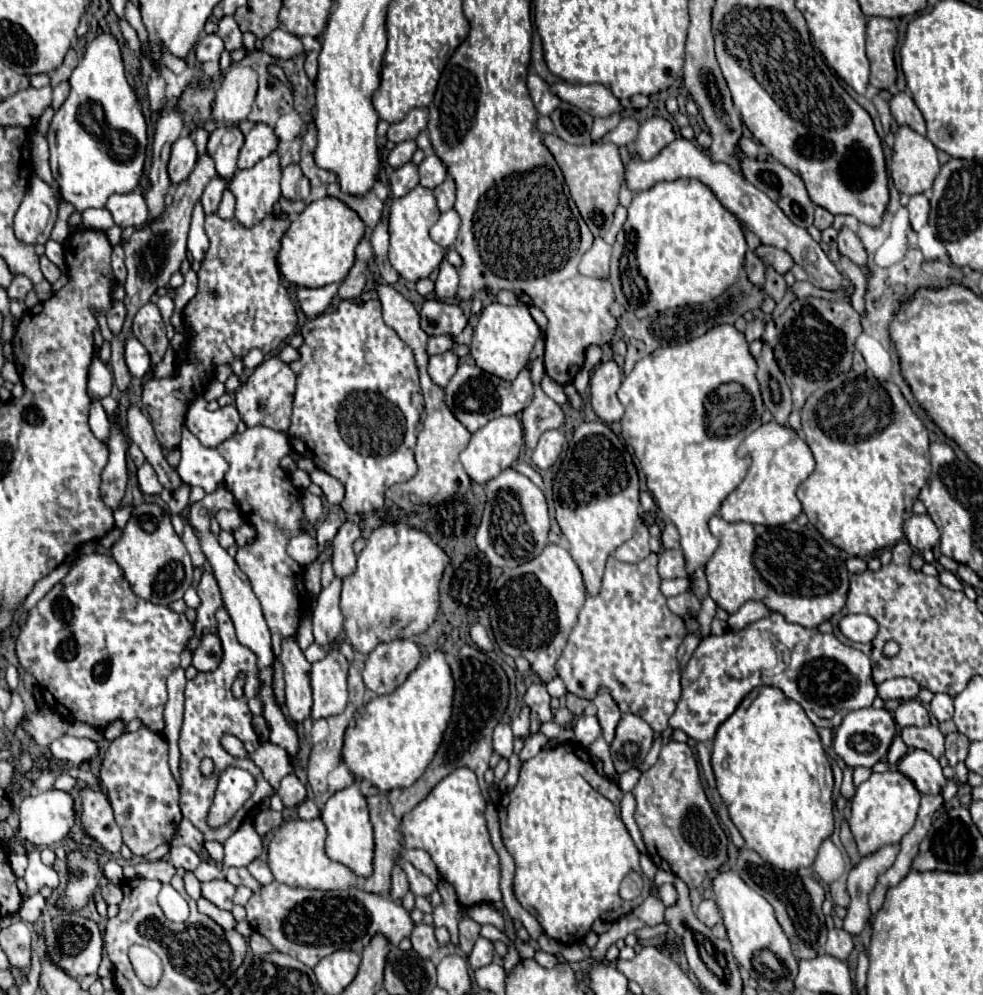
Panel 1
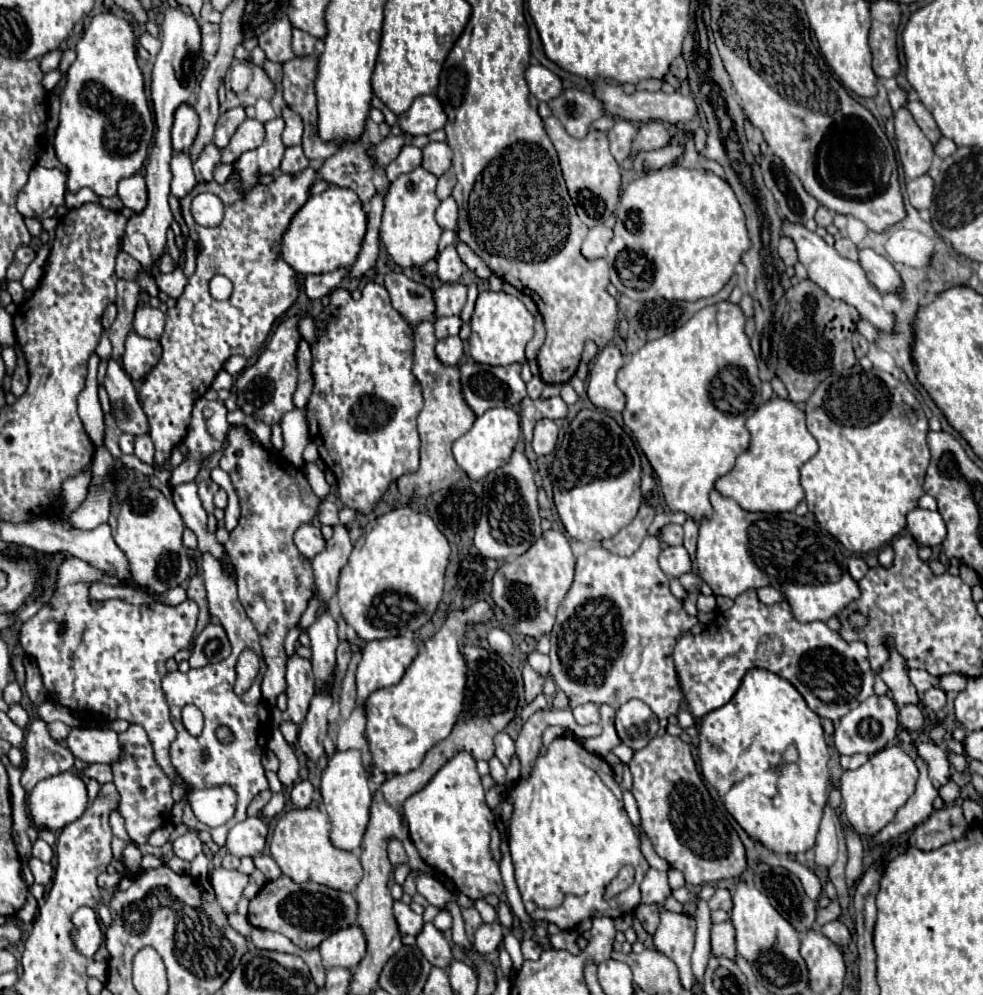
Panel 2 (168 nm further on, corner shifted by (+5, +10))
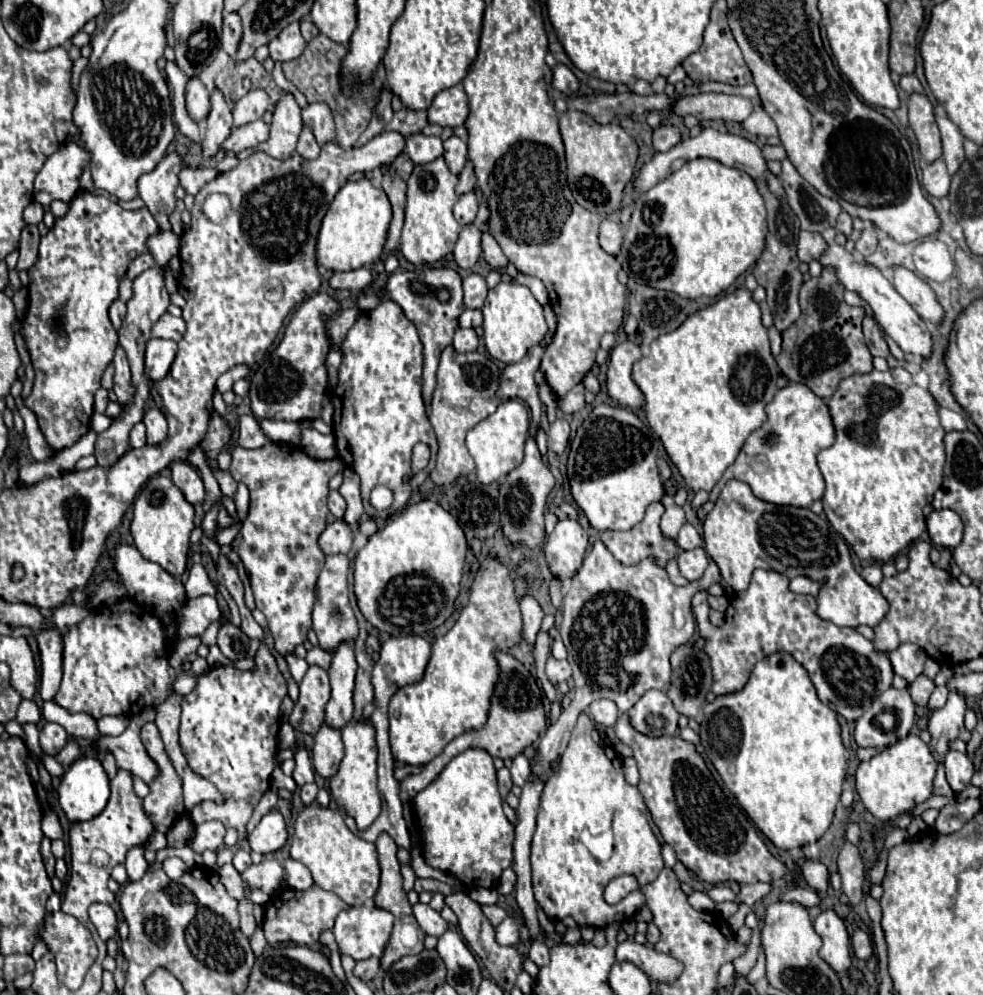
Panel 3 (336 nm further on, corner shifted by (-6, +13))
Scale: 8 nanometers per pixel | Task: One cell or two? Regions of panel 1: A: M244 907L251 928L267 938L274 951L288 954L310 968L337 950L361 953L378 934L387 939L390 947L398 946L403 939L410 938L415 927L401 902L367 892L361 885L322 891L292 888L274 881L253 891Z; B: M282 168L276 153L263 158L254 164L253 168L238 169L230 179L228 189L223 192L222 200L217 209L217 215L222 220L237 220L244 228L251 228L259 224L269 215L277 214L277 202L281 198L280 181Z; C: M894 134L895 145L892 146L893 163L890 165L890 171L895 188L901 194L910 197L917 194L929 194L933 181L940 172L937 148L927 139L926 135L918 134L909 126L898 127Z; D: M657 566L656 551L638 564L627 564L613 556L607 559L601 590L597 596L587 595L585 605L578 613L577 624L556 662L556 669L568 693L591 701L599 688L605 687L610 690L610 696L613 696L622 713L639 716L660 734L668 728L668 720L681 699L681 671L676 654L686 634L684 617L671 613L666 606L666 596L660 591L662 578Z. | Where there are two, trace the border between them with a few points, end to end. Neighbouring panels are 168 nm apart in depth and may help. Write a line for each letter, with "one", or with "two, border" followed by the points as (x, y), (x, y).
A: one
B: two, border (228, 189), (235, 202), (234, 218)
C: one
D: one

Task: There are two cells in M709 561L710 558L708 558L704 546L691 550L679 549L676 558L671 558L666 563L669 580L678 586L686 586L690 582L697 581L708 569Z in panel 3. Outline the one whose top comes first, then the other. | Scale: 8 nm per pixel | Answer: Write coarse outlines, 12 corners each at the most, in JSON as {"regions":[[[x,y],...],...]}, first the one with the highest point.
{"regions":[[[704,546],[679,549],[681,575],[693,582],[708,569]],[[676,558],[666,563],[666,570],[674,585],[690,583],[681,575]]]}

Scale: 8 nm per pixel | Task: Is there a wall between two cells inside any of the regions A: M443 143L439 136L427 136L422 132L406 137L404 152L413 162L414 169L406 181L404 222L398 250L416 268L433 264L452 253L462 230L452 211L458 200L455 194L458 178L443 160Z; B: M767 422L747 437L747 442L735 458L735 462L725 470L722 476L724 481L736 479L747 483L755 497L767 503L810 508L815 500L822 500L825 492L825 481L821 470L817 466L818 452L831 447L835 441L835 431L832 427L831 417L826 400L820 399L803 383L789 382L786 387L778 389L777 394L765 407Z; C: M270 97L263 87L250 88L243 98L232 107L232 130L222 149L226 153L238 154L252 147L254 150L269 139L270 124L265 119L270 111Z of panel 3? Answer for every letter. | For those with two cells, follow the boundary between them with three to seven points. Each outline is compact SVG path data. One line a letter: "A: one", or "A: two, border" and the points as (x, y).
A: two, border (441, 156), (427, 162), (414, 166)
B: one
C: two, border (264, 118), (250, 120), (245, 124), (232, 128)

